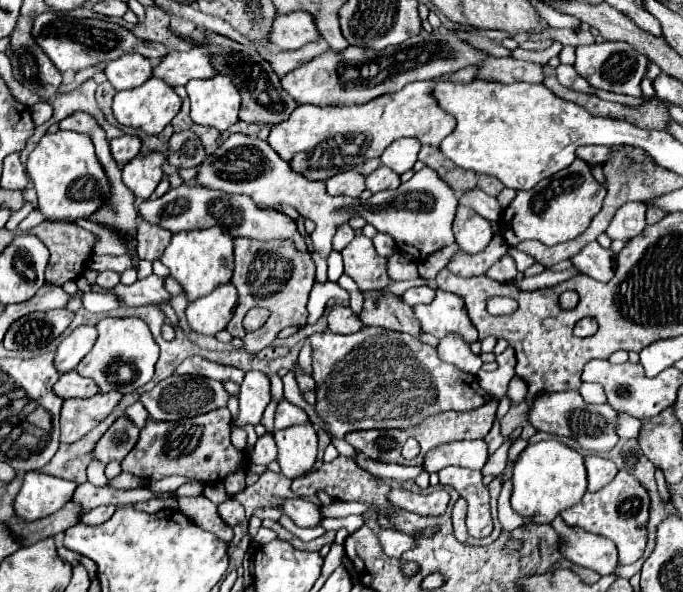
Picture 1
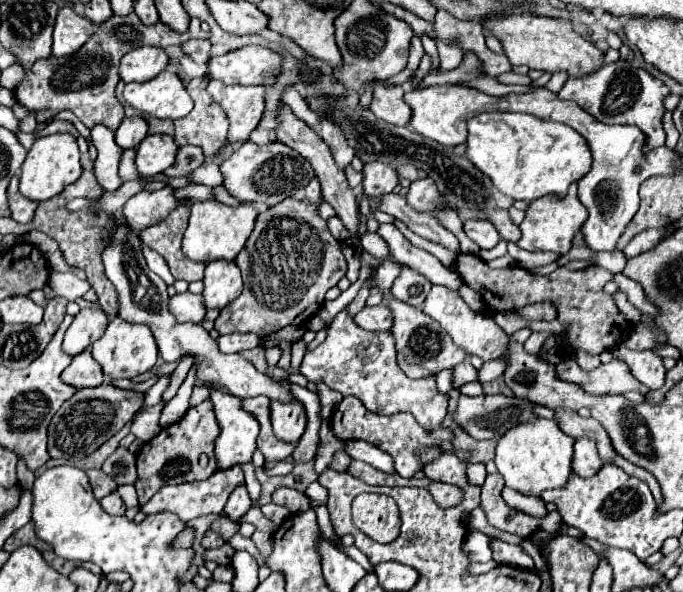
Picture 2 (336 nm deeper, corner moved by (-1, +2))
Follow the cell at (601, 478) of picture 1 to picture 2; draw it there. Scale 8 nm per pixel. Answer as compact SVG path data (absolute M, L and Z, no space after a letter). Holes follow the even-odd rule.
M589 438L575 440L575 454L573 454L571 466L573 466L573 472L583 478L599 472L599 468L603 466L603 460L599 458L593 440L589 440Z

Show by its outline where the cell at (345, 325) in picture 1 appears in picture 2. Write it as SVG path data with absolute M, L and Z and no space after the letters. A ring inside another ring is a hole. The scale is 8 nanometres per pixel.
M383 302L379 306L365 306L357 316L355 322L365 328L365 330L391 330L393 326L393 316L391 316L391 308Z

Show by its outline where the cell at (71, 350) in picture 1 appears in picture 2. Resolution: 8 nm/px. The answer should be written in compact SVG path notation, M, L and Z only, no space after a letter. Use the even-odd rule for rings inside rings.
M97 306L81 308L65 332L63 350L69 356L77 356L85 348L89 348L97 338L103 336L107 324L109 324L107 314L103 310L99 312Z

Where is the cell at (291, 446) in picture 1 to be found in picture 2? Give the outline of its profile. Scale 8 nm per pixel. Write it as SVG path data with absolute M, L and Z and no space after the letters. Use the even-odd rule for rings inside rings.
M271 400L271 424L273 424L273 432L275 436L279 436L281 440L299 440L301 434L305 432L305 408L301 402L291 400L291 402L279 402L279 400Z

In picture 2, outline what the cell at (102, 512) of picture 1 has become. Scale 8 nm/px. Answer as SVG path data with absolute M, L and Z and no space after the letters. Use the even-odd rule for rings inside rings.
M111 492L109 496L105 496L101 500L101 506L103 506L103 510L107 514L117 514L117 516L123 516L125 510L127 510L127 506L123 504L123 500L121 500L121 496L117 492Z

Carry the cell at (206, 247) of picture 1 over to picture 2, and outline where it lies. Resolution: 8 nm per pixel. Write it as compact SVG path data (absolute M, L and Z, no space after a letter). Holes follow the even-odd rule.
M195 200L191 206L189 226L183 236L183 252L191 260L211 262L211 260L235 260L237 252L245 246L247 238L251 236L253 224L257 218L257 208L251 202L241 202L239 206L225 206L213 200L199 202Z

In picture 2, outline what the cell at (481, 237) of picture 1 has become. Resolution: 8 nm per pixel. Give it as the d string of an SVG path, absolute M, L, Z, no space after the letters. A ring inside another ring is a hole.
M467 220L465 222L465 234L483 250L491 250L501 240L499 232L489 220Z

